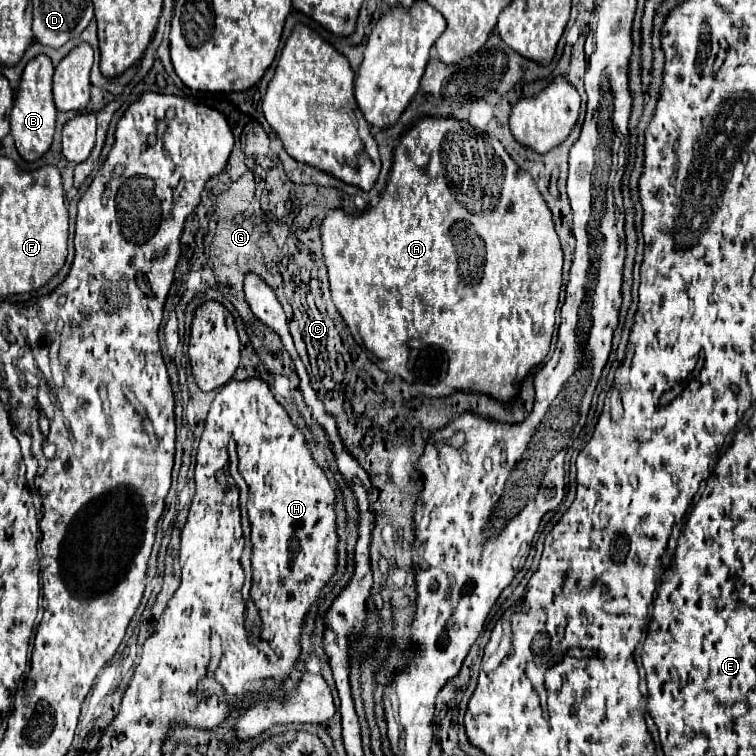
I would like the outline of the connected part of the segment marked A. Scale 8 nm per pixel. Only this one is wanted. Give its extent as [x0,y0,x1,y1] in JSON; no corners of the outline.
[321,118,563,404]

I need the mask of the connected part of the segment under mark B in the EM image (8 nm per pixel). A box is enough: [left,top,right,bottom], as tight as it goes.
[11,54,57,162]

